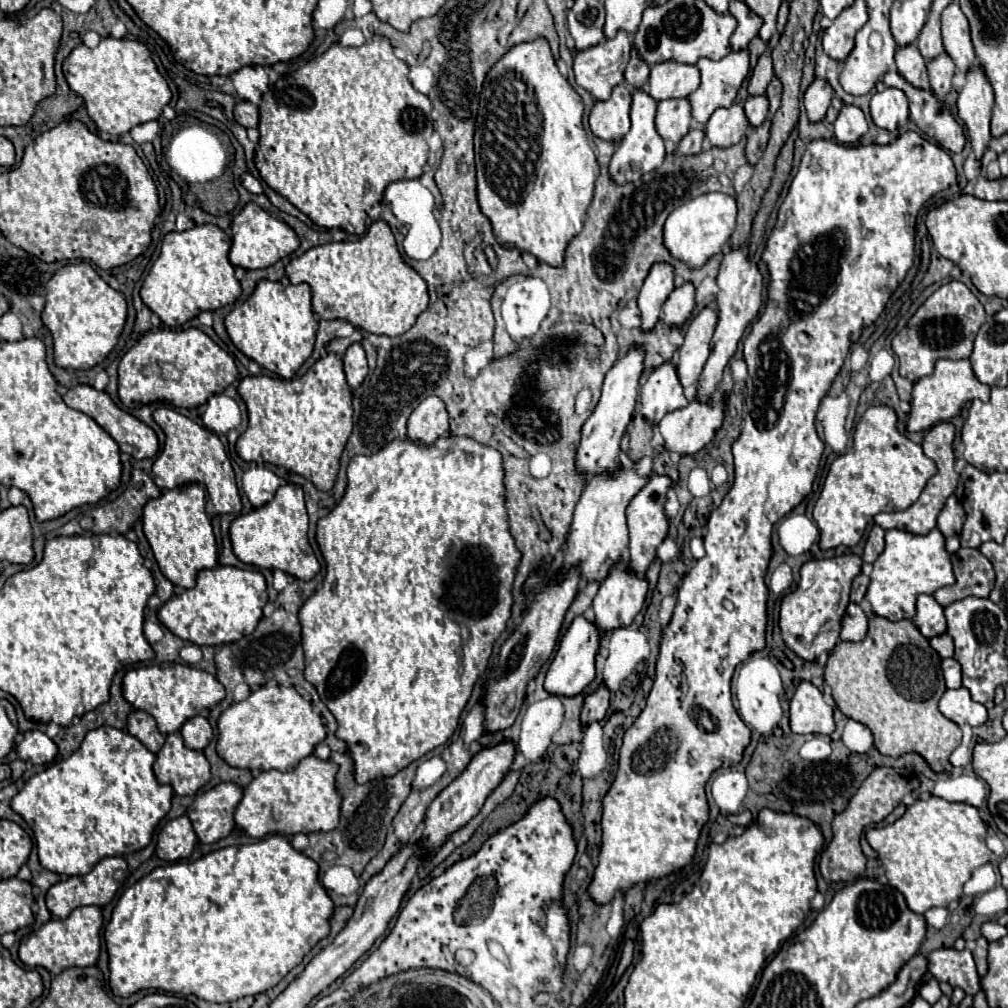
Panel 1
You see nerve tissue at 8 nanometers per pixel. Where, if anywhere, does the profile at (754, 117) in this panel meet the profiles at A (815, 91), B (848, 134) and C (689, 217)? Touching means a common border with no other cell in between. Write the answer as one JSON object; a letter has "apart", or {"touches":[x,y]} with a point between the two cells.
{"A":"apart","B":"apart","C":"apart"}

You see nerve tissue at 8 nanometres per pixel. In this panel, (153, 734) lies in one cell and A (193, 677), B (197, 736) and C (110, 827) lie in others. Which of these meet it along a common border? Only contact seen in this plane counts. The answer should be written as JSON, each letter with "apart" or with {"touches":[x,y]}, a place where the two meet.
{"A":{"touches":[152,718]},"B":"apart","C":{"touches":[140,742]}}

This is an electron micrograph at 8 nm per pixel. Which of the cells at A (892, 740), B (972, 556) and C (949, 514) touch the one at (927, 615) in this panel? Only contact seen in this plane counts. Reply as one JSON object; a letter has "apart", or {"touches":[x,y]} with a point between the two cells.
{"A":{"touches":[919,630]},"B":{"touches":[936,601]},"C":"apart"}

